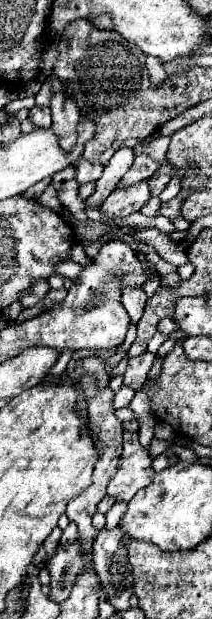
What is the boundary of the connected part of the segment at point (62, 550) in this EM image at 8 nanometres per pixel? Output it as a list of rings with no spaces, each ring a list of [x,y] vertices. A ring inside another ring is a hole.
[[[75,539],[67,545],[59,545],[55,555],[47,561],[47,569],[51,575],[51,601],[61,603],[69,597],[75,579],[85,571],[85,557],[81,551],[81,541]]]

